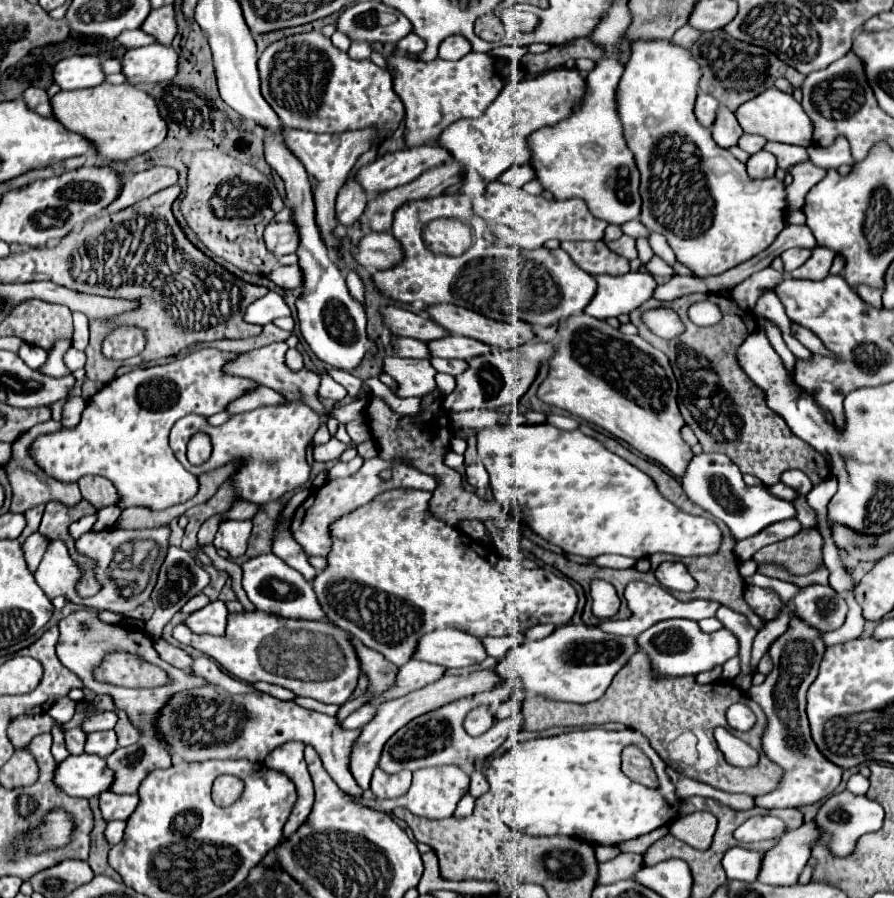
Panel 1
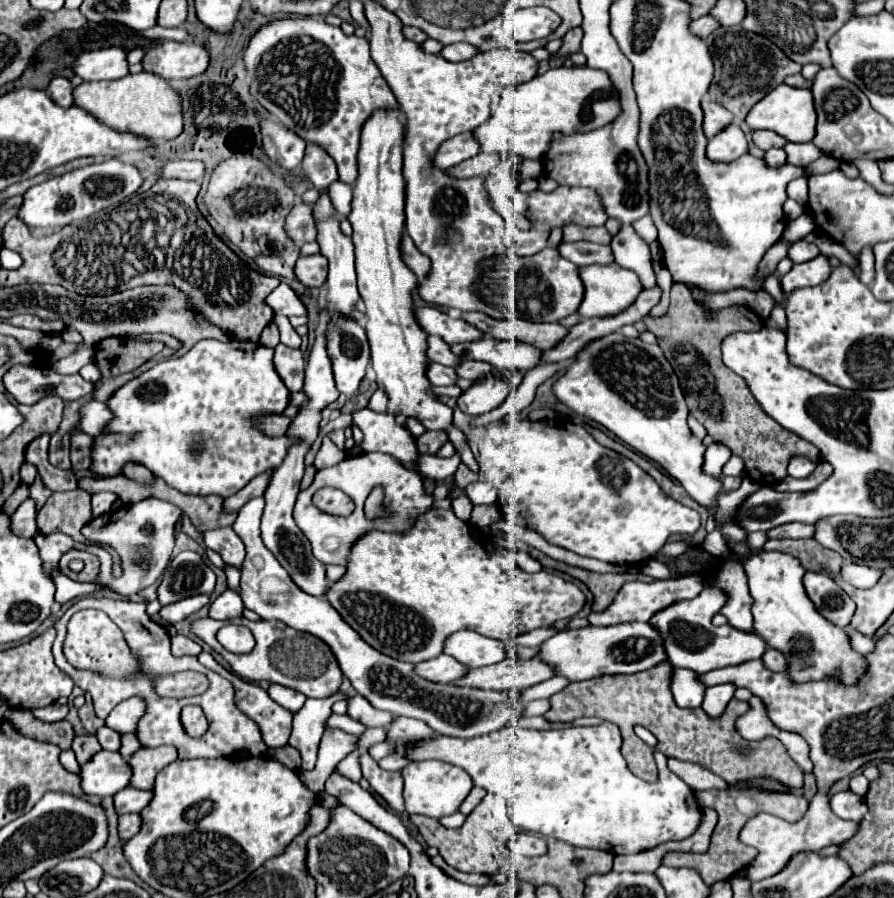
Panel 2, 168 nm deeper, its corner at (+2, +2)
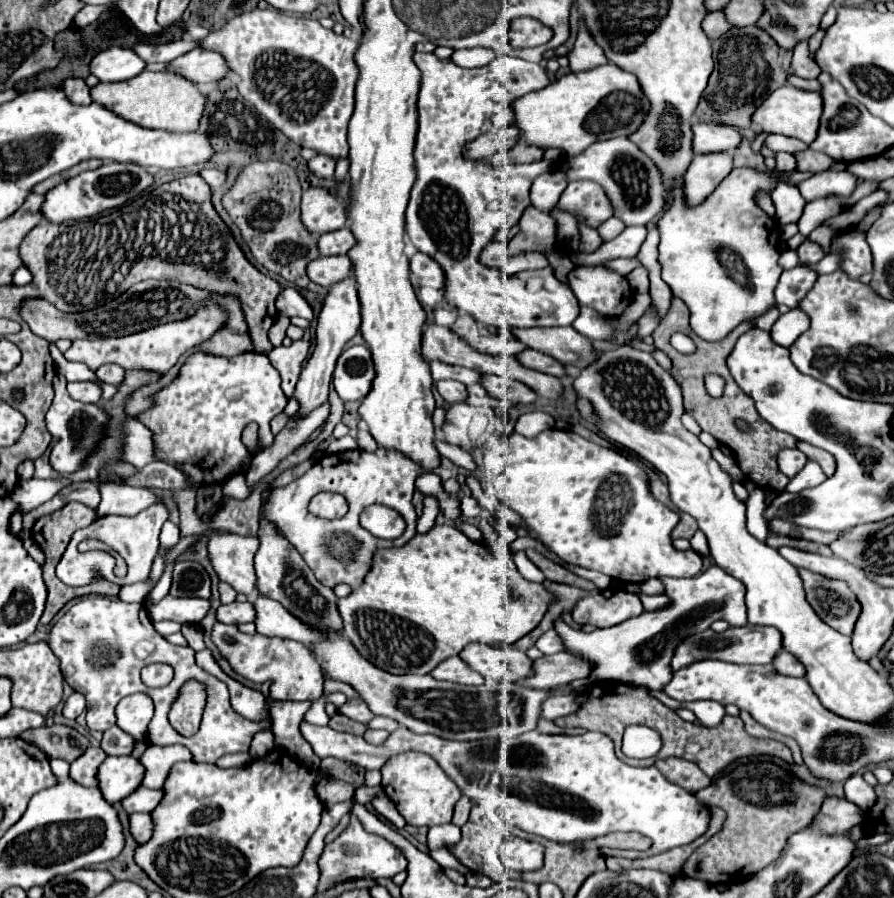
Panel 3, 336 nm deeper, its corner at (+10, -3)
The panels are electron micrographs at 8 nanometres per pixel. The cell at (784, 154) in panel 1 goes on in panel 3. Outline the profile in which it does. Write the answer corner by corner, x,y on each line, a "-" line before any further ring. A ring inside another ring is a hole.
810,148
794,154
794,158
796,158
796,170
802,170
802,172
804,172
804,170
824,172
824,170
828,170
828,168
834,164
832,158
828,158
828,156
822,154
822,152
814,152
814,150
810,150

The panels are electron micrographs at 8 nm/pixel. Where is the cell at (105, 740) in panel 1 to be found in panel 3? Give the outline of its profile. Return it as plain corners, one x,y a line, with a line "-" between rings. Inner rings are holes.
112,726
110,730
104,732
100,746
102,746
102,750
106,750
108,756
124,756
124,754
132,752
134,738
128,736
126,732
122,732
118,726

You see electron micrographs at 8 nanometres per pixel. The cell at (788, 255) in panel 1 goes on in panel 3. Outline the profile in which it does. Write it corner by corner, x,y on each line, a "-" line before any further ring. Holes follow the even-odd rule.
804,240
798,248
796,248
796,254
798,254
798,260
800,264
816,264
824,258
824,252
820,250
818,244
810,242
810,240

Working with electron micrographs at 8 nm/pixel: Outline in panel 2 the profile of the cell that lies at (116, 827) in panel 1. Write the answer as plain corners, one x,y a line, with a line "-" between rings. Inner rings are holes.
128,813
128,815
120,815
120,825
118,825
118,831
120,831
120,837
124,841
132,839
142,827
142,817
138,813

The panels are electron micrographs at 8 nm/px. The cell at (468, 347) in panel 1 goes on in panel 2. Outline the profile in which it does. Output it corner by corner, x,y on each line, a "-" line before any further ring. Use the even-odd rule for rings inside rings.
484,337
482,341
474,343
458,343
452,345
452,349
462,359
478,359
498,369
518,369
524,373
534,369
542,359
542,351
528,343
498,341
492,337

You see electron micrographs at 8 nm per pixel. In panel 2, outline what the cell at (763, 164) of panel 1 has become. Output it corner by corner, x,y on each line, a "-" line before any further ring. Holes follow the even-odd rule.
770,149
770,151
766,151
766,163
768,165
784,165
786,163
786,151
784,149

